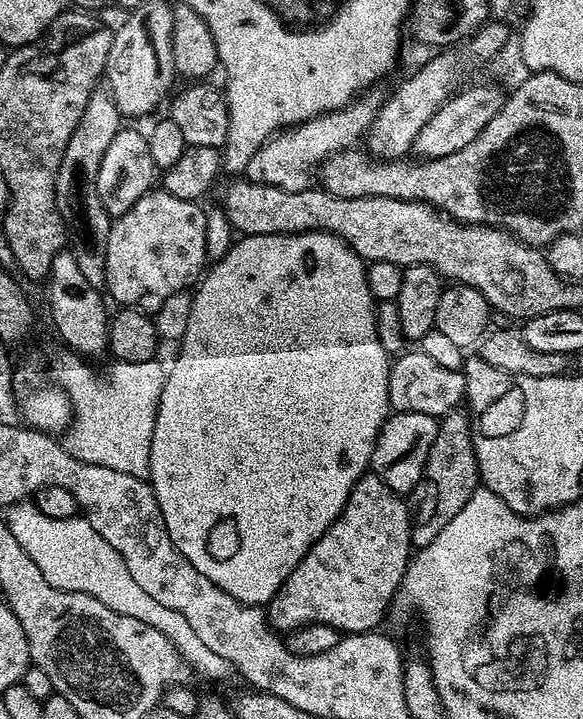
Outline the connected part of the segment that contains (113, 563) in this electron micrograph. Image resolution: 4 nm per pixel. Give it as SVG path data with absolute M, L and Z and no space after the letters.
M21 502L7 509L6 516L7 526L14 538L18 538L18 543L26 550L26 554L34 558L38 570L42 570L42 578L46 578L50 586L63 592L90 594L98 598L98 602L110 606L110 610L118 610L118 614L126 614L126 618L138 618L138 622L154 626L154 630L164 634L176 647L180 657L187 662L195 675L197 672L208 680L224 680L228 675L233 675L232 664L226 662L226 658L214 654L214 650L209 650L198 639L190 622L182 618L182 614L154 602L150 594L144 593L142 586L134 582L130 570L126 570L122 554L118 554L118 550L114 550L114 546L110 546L106 538L102 538L102 534L98 534L98 530L94 530L94 526L90 526L90 522L83 515L55 520L46 518L46 514L42 514L35 503Z

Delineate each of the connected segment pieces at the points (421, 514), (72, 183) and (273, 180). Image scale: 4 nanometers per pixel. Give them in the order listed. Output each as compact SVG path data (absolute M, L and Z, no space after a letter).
M457 410L448 413L439 421L440 429L434 438L434 446L430 446L430 458L426 458L426 466L416 489L410 494L410 515L412 518L412 547L419 550L430 546L446 525L470 502L481 483L476 448L472 445L472 425L467 415Z
M107 91L93 92L90 102L86 102L86 110L82 110L82 118L78 126L74 126L74 134L70 134L70 142L66 142L66 154L62 154L62 166L58 166L56 179L56 205L62 214L62 222L70 241L70 251L78 261L86 282L98 289L104 288L106 278L106 242L110 238L113 217L108 215L106 206L102 206L102 198L96 189L96 172L100 168L102 157L122 127L122 117L118 106L112 101Z
M361 94L348 103L345 108L325 112L313 120L305 120L302 126L293 126L276 133L254 150L254 158L246 166L243 175L250 182L266 186L278 186L278 190L302 190L313 183L312 171L319 169L325 160L334 154L355 149L356 144L365 139L368 127L374 122L376 112L380 109L381 97Z

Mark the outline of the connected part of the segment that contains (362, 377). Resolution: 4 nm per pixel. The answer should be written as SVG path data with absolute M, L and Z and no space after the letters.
M295 232L289 236L244 236L237 239L231 250L203 273L202 279L195 285L191 297L192 305L190 306L190 319L186 321L186 334L178 341L180 353L177 354L176 361L167 369L166 386L162 386L162 398L158 402L158 418L154 422L154 438L150 442L148 476L154 494L158 498L158 506L162 510L166 530L170 534L170 542L174 542L174 546L183 554L186 562L190 562L190 566L194 566L194 570L198 570L198 574L206 574L206 578L210 578L210 582L214 582L214 586L218 586L222 590L226 590L226 594L238 598L238 602L267 606L274 598L274 594L278 594L282 582L286 582L286 578L290 578L290 574L296 569L298 562L302 562L304 555L312 549L314 542L318 542L318 538L322 538L322 534L326 534L326 530L335 522L338 514L342 514L342 510L350 498L350 490L354 490L356 483L369 471L374 442L390 415L388 402L390 353L382 346L382 342L378 342L376 333L377 301L373 300L370 294L365 261L361 260L358 253L349 248L343 240L331 236L329 232Z

